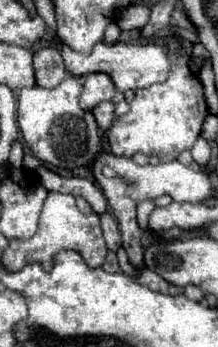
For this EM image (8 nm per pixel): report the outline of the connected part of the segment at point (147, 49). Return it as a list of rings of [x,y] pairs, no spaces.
[[[100,42],[92,48],[90,56],[86,56],[82,52],[74,52],[72,48],[64,46],[64,60],[66,60],[66,70],[74,76],[86,76],[92,72],[108,74],[112,78],[116,90],[120,90],[120,92],[134,90],[134,88],[146,88],[154,82],[164,82],[168,78],[168,68],[170,68],[166,48],[156,46],[156,44],[124,44],[124,42],[104,44],[104,42]]]

